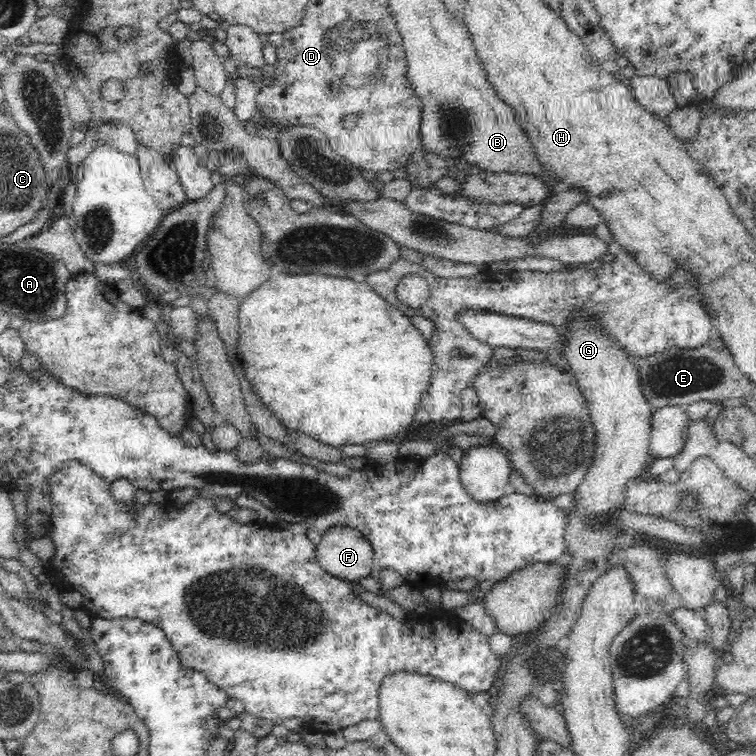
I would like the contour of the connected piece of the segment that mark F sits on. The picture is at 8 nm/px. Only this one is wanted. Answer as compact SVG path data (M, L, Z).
M336 526L321 536L315 558L328 574L359 582L371 574L375 553L360 530Z

